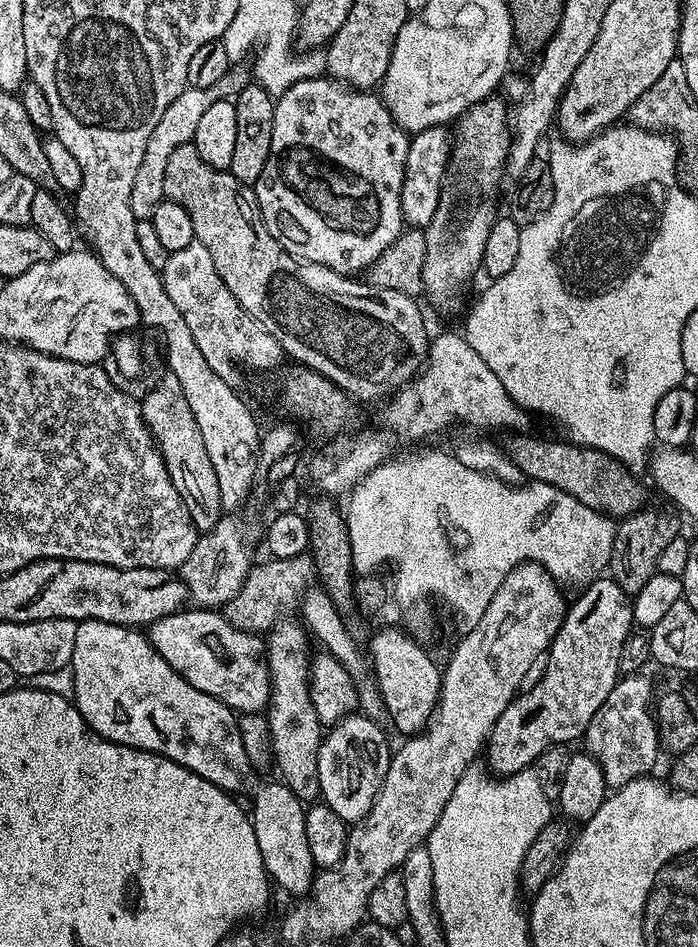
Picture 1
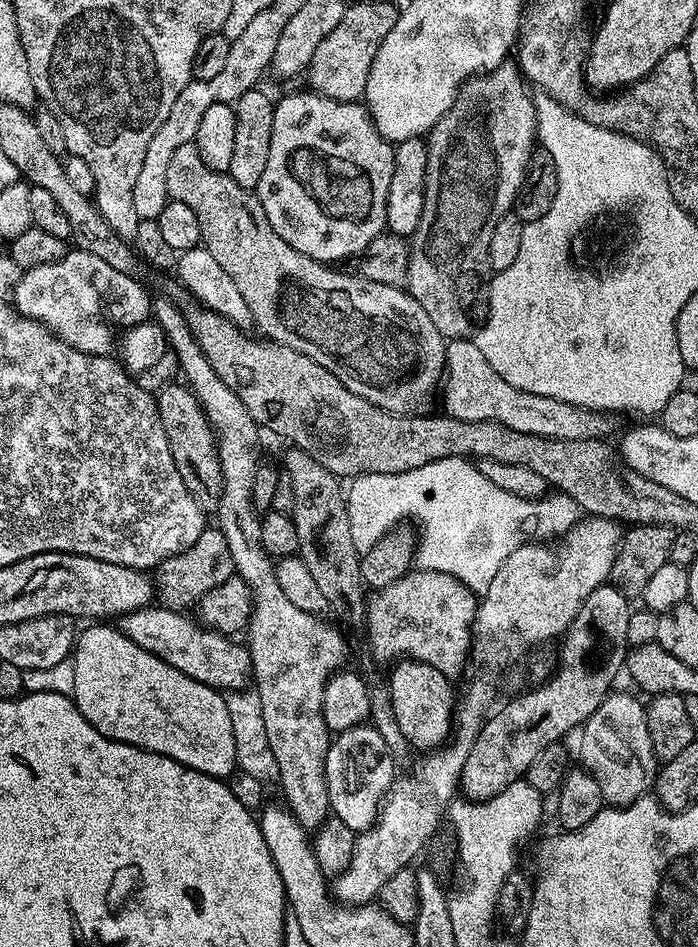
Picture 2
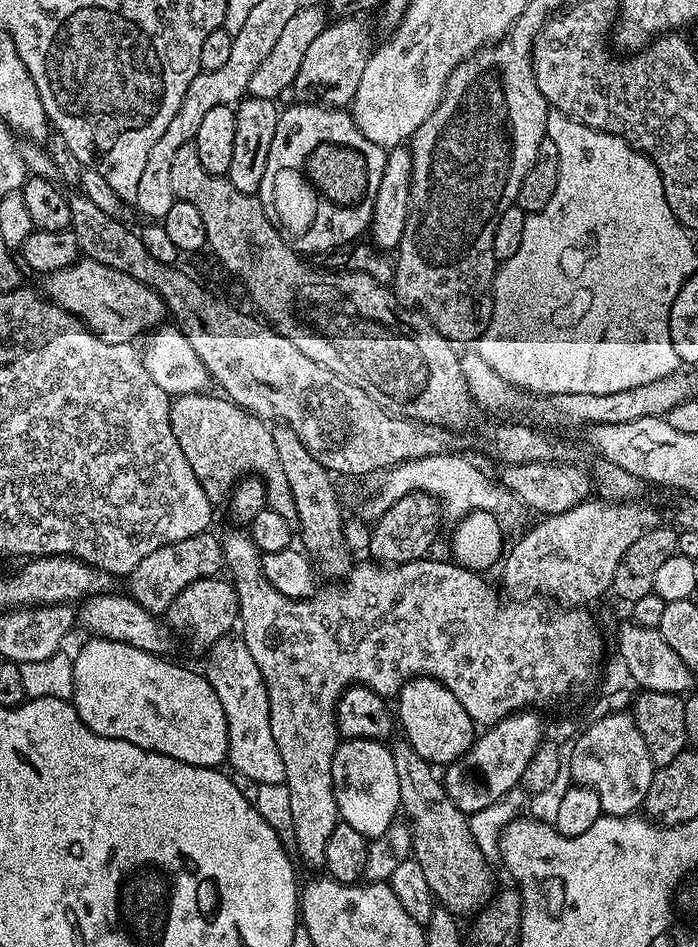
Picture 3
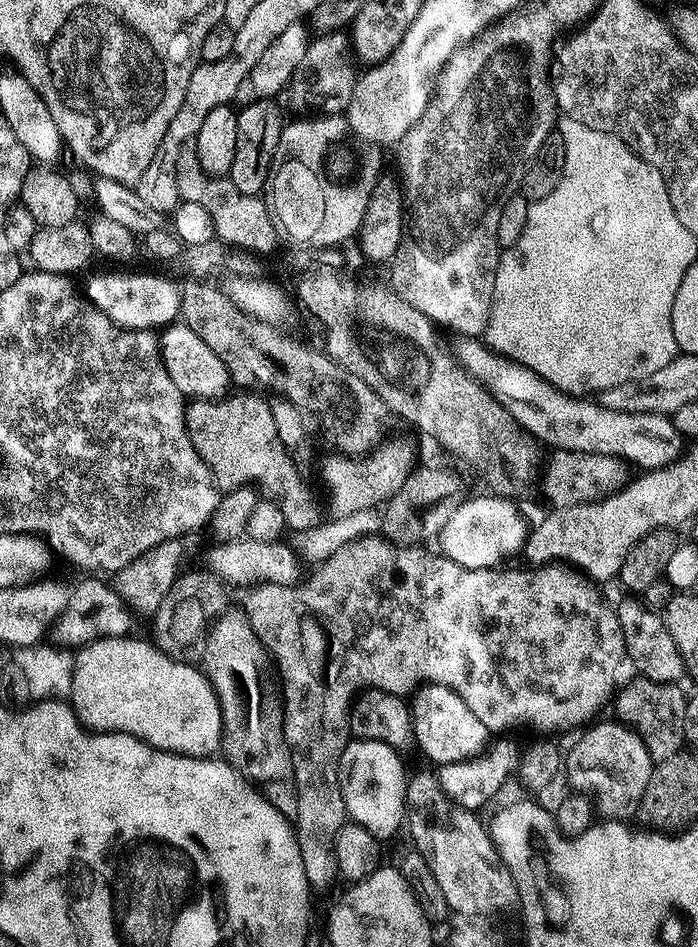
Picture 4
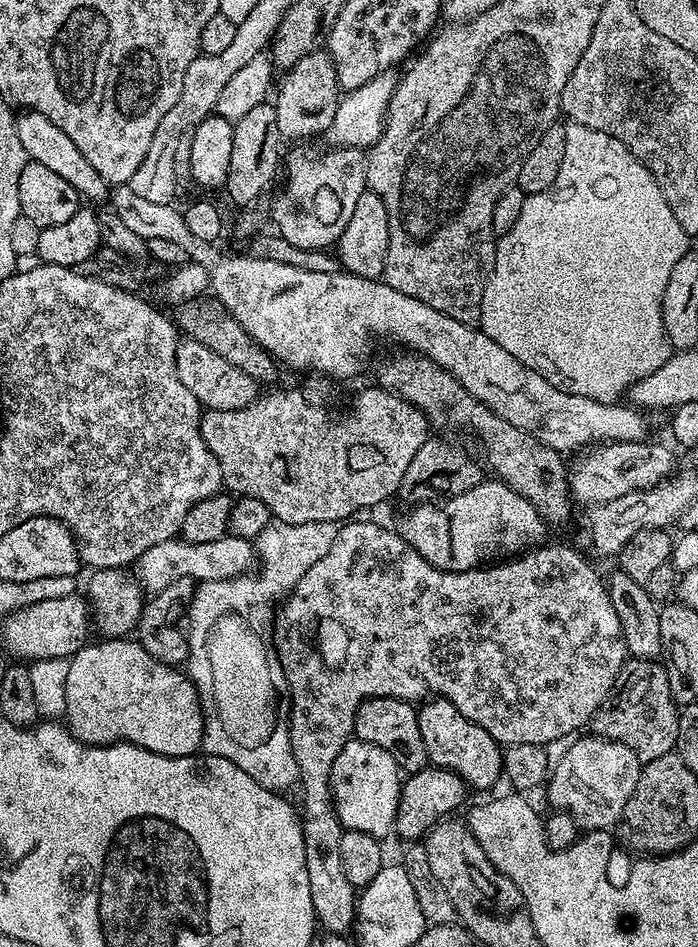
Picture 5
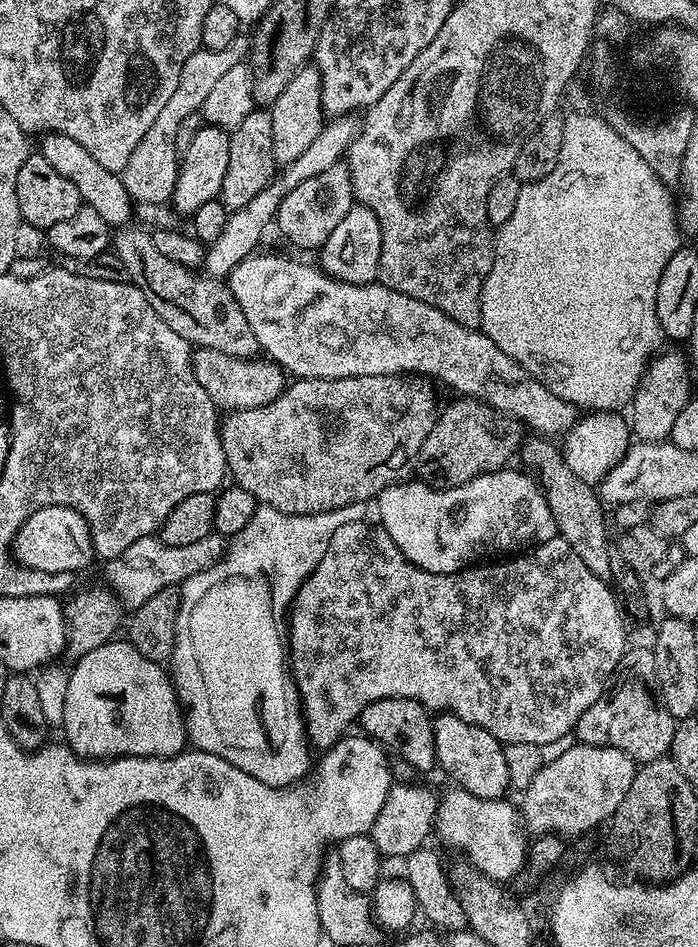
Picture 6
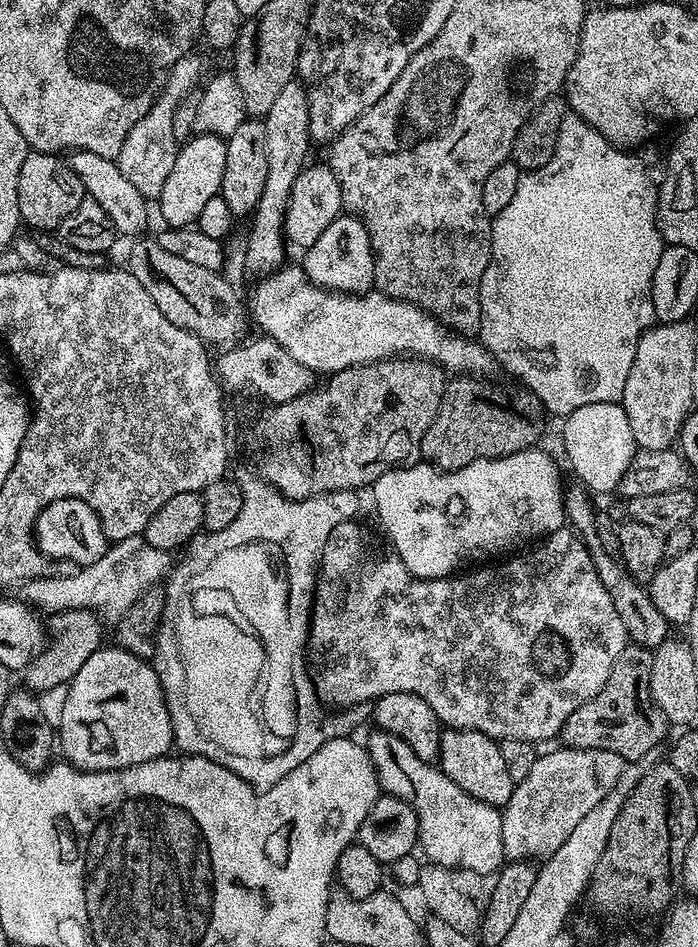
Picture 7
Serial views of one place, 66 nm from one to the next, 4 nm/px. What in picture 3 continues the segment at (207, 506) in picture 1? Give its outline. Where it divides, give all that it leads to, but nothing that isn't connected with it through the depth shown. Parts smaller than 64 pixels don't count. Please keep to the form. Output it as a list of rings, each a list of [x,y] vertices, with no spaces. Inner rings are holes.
[[[192,392],[186,393],[184,395],[177,395],[175,399],[172,400],[172,429],[174,430],[174,438],[178,438],[178,446],[182,446],[182,454],[186,454],[186,458],[190,462],[190,466],[194,470],[194,474],[198,478],[198,482],[206,490],[208,499],[213,502],[219,502],[220,499],[227,497],[229,493],[235,489],[237,481],[243,477],[248,476],[258,476],[264,480],[264,484],[267,488],[267,503],[274,510],[279,512],[284,512],[286,506],[284,505],[284,498],[286,502],[286,485],[284,472],[282,468],[282,463],[280,463],[278,458],[278,449],[275,445],[276,435],[273,429],[270,427],[269,421],[265,420],[262,416],[256,416],[252,412],[248,412],[245,408],[240,408],[239,405],[235,404],[233,400],[225,398],[223,395],[217,394],[217,396],[210,396],[211,394],[205,394],[203,392]]]

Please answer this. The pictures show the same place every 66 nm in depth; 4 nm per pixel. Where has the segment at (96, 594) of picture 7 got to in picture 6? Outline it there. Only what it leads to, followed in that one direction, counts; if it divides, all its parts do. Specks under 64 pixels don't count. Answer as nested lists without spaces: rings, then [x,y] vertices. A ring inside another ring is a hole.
[[[213,532],[191,546],[166,546],[155,535],[140,538],[118,556],[105,563],[109,589],[130,612],[136,611],[159,590],[181,585],[192,575],[211,569],[226,551],[225,537]]]

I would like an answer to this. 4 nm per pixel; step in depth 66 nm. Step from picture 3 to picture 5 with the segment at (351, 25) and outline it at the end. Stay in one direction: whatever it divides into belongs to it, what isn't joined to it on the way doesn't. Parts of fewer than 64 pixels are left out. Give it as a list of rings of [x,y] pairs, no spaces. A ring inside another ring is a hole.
[[[327,51],[311,52],[306,58],[298,58],[294,66],[283,73],[284,81],[274,92],[278,114],[278,134],[281,141],[308,140],[311,136],[324,134],[331,122],[342,89],[336,83],[336,67]]]

